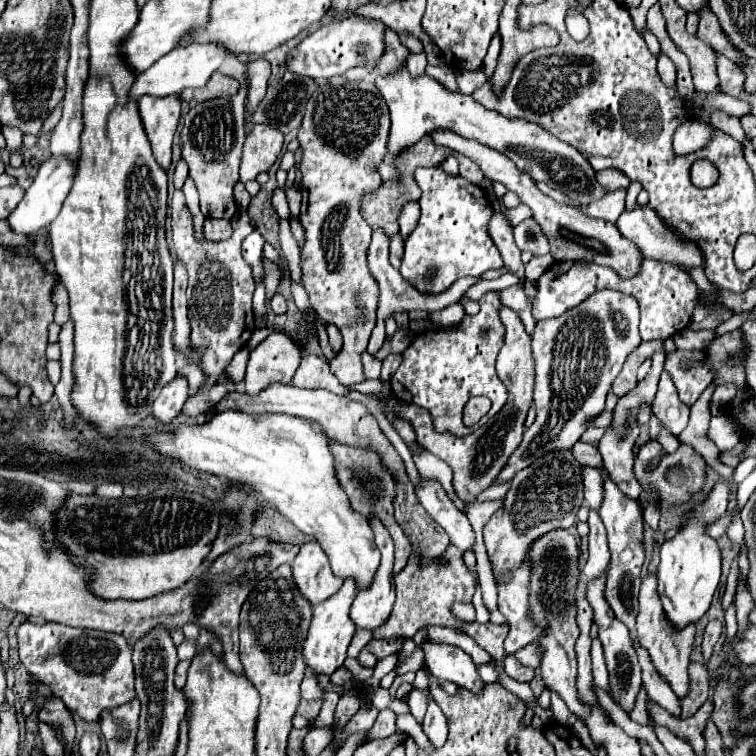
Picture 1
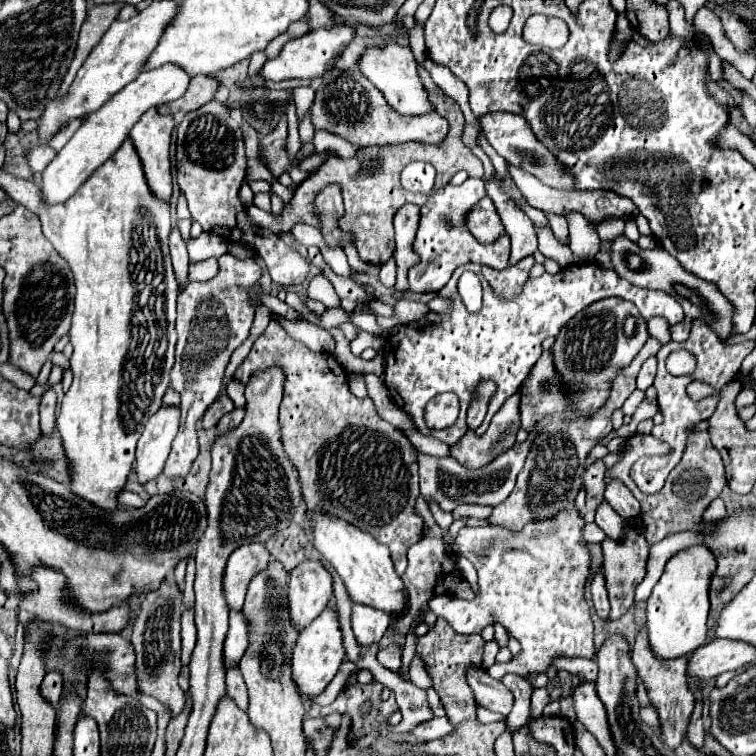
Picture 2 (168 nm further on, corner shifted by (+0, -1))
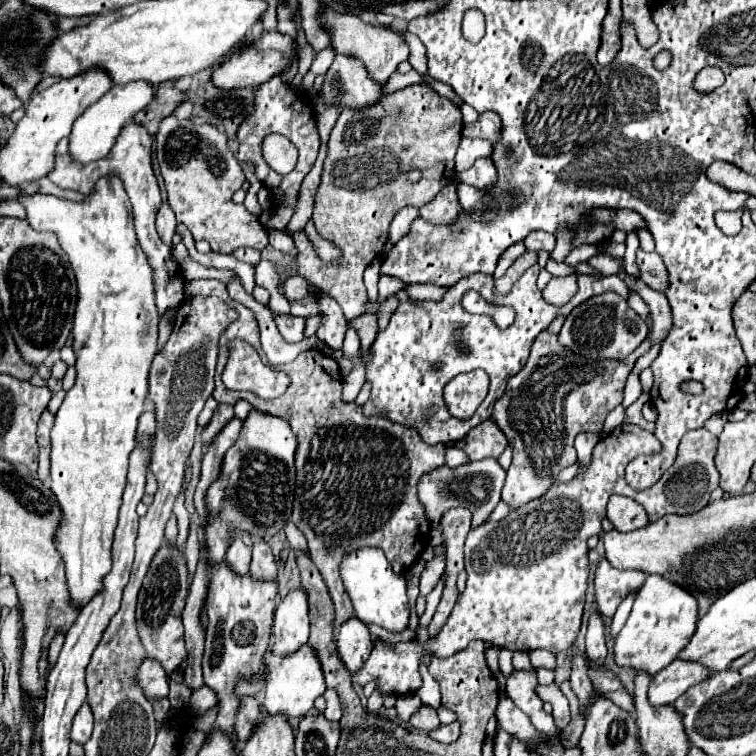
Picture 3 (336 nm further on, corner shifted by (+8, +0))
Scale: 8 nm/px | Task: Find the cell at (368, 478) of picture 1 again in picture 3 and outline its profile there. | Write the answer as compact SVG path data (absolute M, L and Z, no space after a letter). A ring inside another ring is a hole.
M193 280L187 286L185 296L217 296L223 302L227 302L233 310L237 310L239 318L235 320L235 324L229 326L227 334L223 334L221 344L219 344L219 360L217 360L217 374L215 374L215 390L213 396L217 402L227 402L233 404L239 398L245 398L247 402L251 402L255 408L265 410L273 416L283 418L291 430L293 436L297 438L299 446L295 452L295 468L297 468L297 488L295 488L295 500L293 500L293 524L305 534L307 542L309 542L309 552L311 552L311 560L313 564L319 568L323 580L327 582L327 588L331 592L333 604L335 604L335 628L339 628L347 618L353 616L353 606L349 596L345 594L341 576L339 576L339 558L343 556L343 552L347 550L355 550L355 548L363 548L363 546L377 546L385 552L389 564L393 566L393 570L397 574L405 574L411 564L421 556L423 548L427 546L427 538L429 538L429 522L423 514L423 506L415 494L415 486L421 474L425 474L427 470L433 470L435 466L445 464L445 444L437 444L437 446L429 446L425 444L419 434L413 428L401 426L397 422L389 422L385 418L369 418L363 414L363 408L357 402L343 402L341 400L341 374L339 374L339 364L331 358L325 356L319 350L307 350L301 352L299 358L291 364L283 366L283 372L289 376L289 386L285 390L285 394L273 398L273 400L263 400L257 394L243 394L243 392L233 392L227 390L221 382L221 372L223 372L228 356L228 344L231 340L245 340L249 342L259 356L263 358L263 362L267 362L261 346L259 346L259 324L257 318L251 310L247 310L243 304L235 302L229 294L223 282L219 280Z

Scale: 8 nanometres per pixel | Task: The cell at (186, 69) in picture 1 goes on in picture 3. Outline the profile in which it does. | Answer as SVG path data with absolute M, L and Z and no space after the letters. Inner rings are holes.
M135 80L129 84L113 84L111 90L103 98L99 98L99 102L89 106L85 110L85 114L81 114L75 120L71 136L69 136L71 160L77 164L89 164L89 162L103 158L113 148L113 144L117 142L117 136L123 130L125 122L135 118L135 114L141 108L149 106L155 100L155 96L157 96L157 86L147 82L147 80Z

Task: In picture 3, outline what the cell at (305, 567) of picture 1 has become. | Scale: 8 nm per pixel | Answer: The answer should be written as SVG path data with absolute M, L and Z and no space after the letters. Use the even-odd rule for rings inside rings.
M303 588L291 590L275 608L271 632L273 654L291 654L309 638L309 600Z

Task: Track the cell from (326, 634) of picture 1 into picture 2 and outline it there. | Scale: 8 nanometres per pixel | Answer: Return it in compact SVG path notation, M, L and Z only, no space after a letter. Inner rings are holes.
M329 607L309 625L301 631L293 655L291 655L291 677L293 683L297 685L297 691L301 697L317 697L319 693L325 691L325 687L331 683L335 677L339 665L343 663L345 657L345 647L343 647L343 637L339 629L339 617L337 611L331 611Z

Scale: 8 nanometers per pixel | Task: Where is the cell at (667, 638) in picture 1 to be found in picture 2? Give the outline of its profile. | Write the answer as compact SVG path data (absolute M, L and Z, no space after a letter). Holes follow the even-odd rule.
M641 629L641 633L637 635L637 641L633 645L631 661L635 663L637 675L643 679L643 683L647 687L649 701L659 715L659 735L663 737L663 743L669 749L675 751L687 735L687 727L689 727L691 713L693 713L693 707L695 707L693 693L687 687L687 673L685 673L687 671L687 657L679 657L679 659L673 659L673 661L659 661L649 649L647 631Z

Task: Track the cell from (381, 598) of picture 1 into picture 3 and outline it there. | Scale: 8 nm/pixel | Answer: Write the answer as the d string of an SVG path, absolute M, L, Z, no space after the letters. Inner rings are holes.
M351 616L347 622L341 624L339 632L335 634L335 642L341 660L351 672L355 672L367 660L367 654L371 652L373 646L367 624L363 624L363 620L355 616Z

